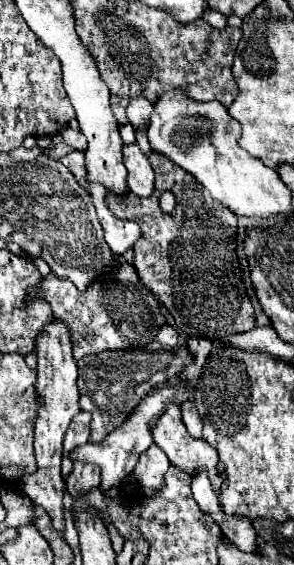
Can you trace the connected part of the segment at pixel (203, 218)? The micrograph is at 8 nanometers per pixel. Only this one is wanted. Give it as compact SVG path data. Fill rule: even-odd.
M150 150L150 164L156 172L156 190L148 198L138 198L134 194L114 194L106 192L106 204L112 210L116 218L128 218L136 220L142 228L142 236L134 244L134 266L138 270L138 276L142 282L152 290L152 294L158 298L160 304L166 306L170 316L174 318L174 326L184 332L186 336L196 338L208 338L208 340L220 340L230 334L248 332L256 326L254 320L254 308L250 304L250 298L246 296L238 258L236 258L236 214L232 214L226 206L220 202L214 202L206 192L196 194L196 198L190 200L190 204L184 206L184 188L188 184L196 184L196 178L176 166L170 158L164 154L158 154ZM164 192L172 192L176 198L174 214L166 214L160 210L160 196Z

